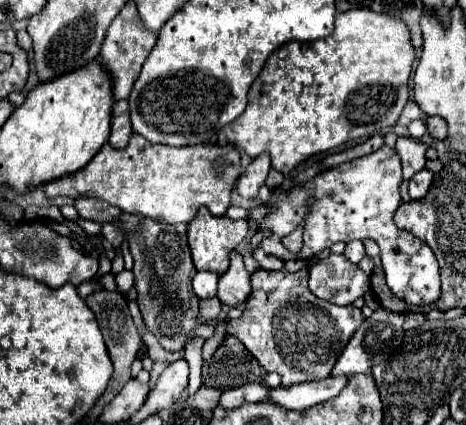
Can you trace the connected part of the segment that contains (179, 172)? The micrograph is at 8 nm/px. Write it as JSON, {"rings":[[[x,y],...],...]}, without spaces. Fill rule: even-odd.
{"rings":[[[134,133],[126,149],[112,149],[110,145],[104,145],[78,173],[46,183],[44,193],[50,199],[102,199],[124,213],[142,215],[156,223],[176,225],[190,223],[202,205],[206,205],[212,215],[224,215],[230,207],[230,193],[238,175],[240,153],[232,145],[198,145],[176,149],[170,145],[148,143]]]}

